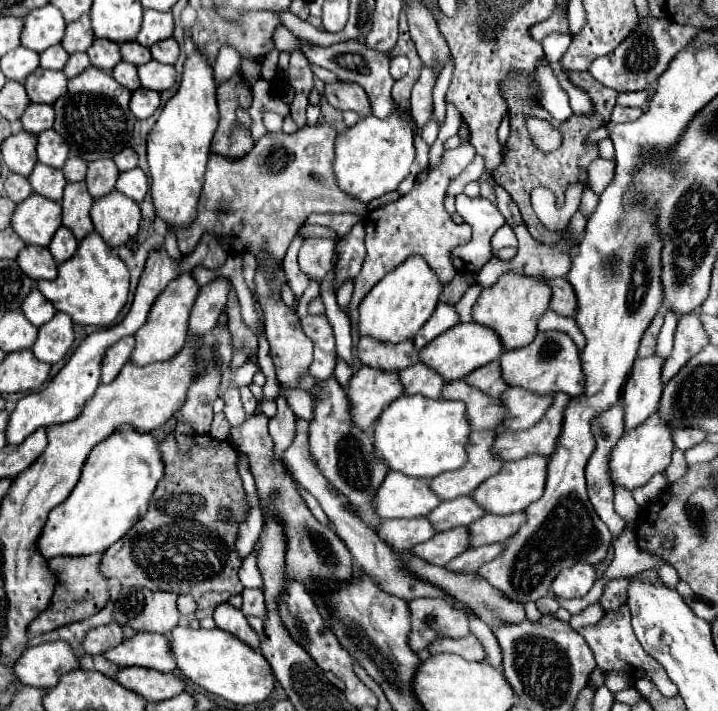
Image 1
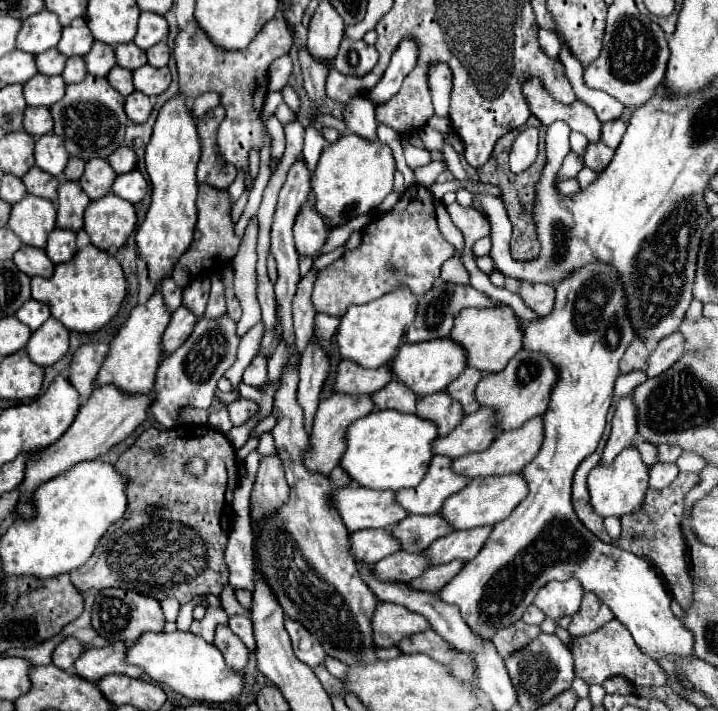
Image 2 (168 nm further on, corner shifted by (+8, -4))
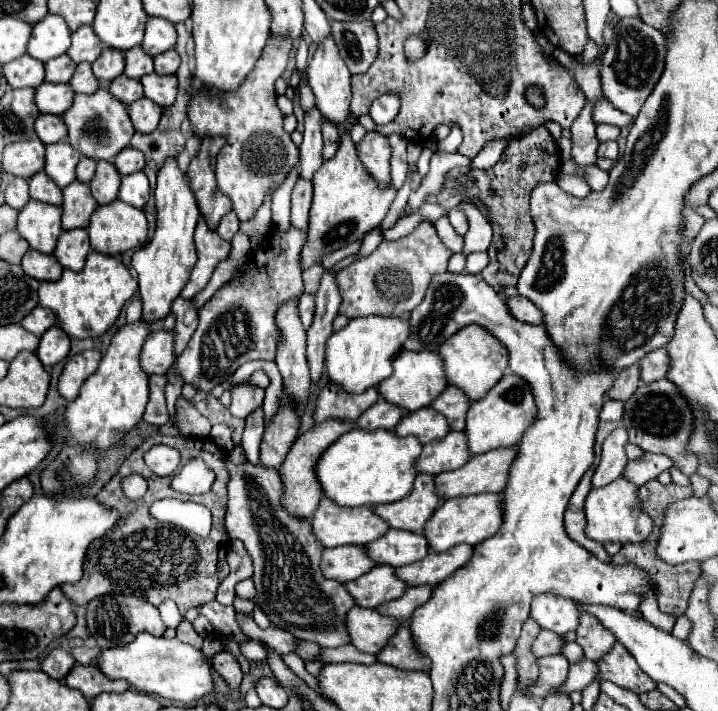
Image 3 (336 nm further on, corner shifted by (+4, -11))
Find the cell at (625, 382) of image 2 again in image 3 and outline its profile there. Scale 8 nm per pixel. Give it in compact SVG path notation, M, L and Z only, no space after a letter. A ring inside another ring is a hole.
M607 398L607 402L603 404L603 408L599 412L599 418L605 422L617 422L617 420L621 420L621 416L623 416L623 402Z

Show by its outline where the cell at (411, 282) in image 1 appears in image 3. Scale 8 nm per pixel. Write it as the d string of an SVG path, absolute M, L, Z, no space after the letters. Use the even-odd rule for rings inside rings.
M353 318L343 330L335 332L325 346L325 366L331 384L337 384L347 394L361 394L367 388L377 386L381 380L389 378L393 368L393 356L403 348L403 342L409 336L407 320L399 318Z

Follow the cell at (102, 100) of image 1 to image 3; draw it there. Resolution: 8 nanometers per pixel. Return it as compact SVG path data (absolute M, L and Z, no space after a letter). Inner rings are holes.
M99 88L95 94L75 94L73 106L63 114L63 120L69 128L69 144L73 144L73 148L77 148L83 156L89 156L93 160L113 162L117 152L127 148L131 136L135 134L135 128L127 114L127 106L115 100L105 88Z

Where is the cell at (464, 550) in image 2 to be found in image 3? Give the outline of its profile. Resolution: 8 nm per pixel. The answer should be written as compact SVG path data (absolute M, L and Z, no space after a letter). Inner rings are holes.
M457 544L455 548L441 554L429 552L423 560L415 564L395 568L395 576L403 580L407 586L423 586L423 584L435 586L437 582L451 576L457 568L467 564L471 554L473 554L473 546L469 544Z

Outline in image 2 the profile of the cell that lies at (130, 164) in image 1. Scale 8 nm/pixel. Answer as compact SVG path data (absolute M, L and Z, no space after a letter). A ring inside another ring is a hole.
M121 147L121 149L117 149L117 151L113 151L109 155L109 165L113 165L113 171L117 175L133 171L135 169L135 163L137 163L137 155L129 147Z

